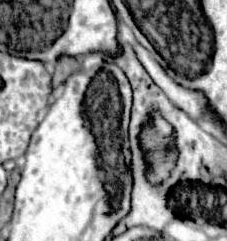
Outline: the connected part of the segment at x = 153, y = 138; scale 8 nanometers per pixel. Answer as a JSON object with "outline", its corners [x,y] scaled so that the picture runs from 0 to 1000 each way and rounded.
{"outline":[[[692,477],[692,494],[656,510],[656,527],[621,527],[612,602],[630,618],[639,676],[656,685],[648,701],[656,759],[718,759],[744,734],[744,710],[762,710],[762,676],[780,676],[780,610],[753,610],[753,593],[762,593],[762,527],[744,527],[744,510],[709,494],[709,477]]]}

